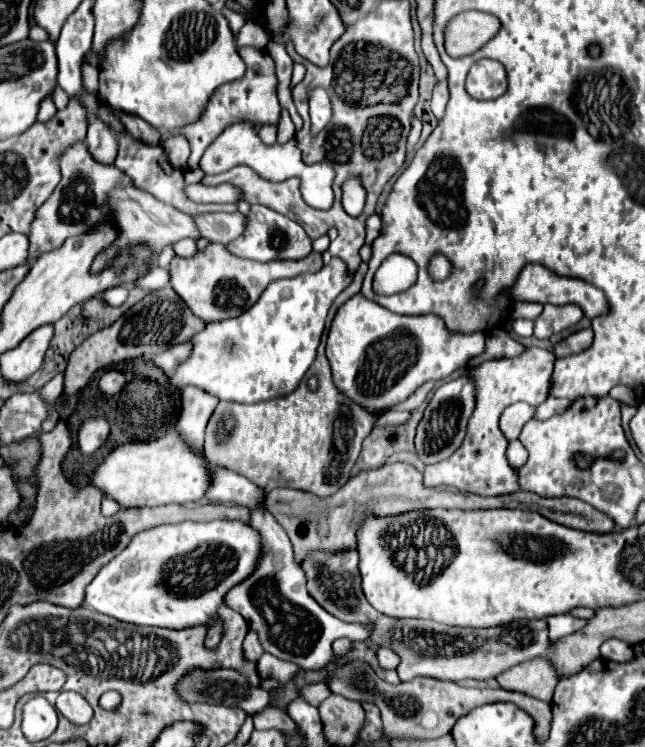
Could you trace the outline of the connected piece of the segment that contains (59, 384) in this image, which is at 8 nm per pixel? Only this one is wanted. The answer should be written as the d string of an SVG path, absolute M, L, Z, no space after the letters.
M57 374L51 382L47 382L39 390L39 394L47 400L47 404L53 404L57 400L57 396L61 396L61 392L63 392L63 374Z

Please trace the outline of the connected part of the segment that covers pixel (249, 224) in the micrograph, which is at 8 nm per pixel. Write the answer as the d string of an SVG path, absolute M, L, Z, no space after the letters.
M251 206L249 214L245 216L245 230L239 238L229 242L227 252L231 252L237 258L247 258L247 260L257 260L257 262L269 262L275 258L285 258L285 260L299 260L311 252L311 240L303 232L299 224L289 220L283 214L271 212L265 206Z

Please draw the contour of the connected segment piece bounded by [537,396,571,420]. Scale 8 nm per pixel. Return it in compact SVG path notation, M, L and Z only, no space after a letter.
M549 396L539 408L537 408L537 418L539 420L547 420L559 412L563 412L563 408L569 408L571 402L569 400L559 400L555 396Z

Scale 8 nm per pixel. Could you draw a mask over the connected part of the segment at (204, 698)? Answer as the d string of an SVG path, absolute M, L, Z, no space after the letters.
M231 668L211 670L211 672L195 670L189 678L183 680L181 692L183 692L185 700L189 700L189 702L209 702L209 704L235 706L235 708L245 710L245 714L249 714L249 716L253 716L253 714L257 714L269 706L269 692L259 688L259 686L251 686L239 670L231 670Z

